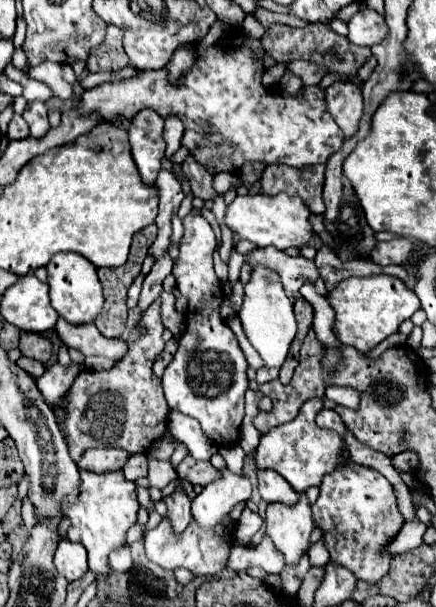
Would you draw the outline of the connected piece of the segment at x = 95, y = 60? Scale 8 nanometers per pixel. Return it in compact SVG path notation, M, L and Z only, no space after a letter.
M108 27L106 39L102 45L94 47L90 51L90 57L86 61L86 69L90 73L100 73L100 71L120 71L130 65L128 55L122 49L122 29L118 27Z

